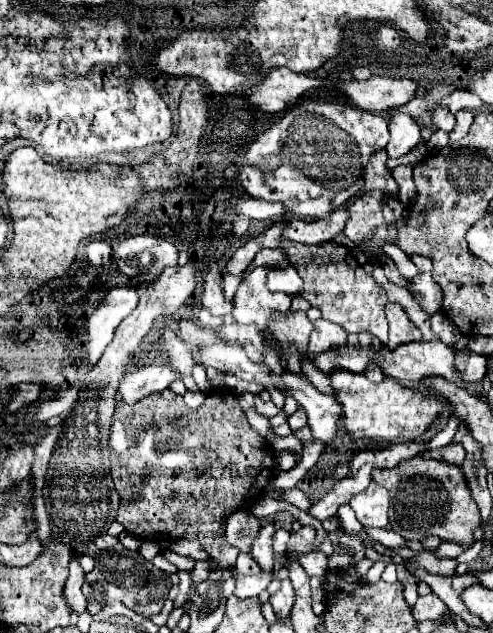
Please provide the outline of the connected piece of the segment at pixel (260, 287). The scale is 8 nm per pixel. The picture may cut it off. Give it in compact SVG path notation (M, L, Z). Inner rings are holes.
M258 266L238 286L238 292L232 300L232 316L238 324L254 322L260 330L268 332L268 318L272 310L286 312L290 308L290 294L270 292L266 286L268 272L272 270L276 270L276 266Z

